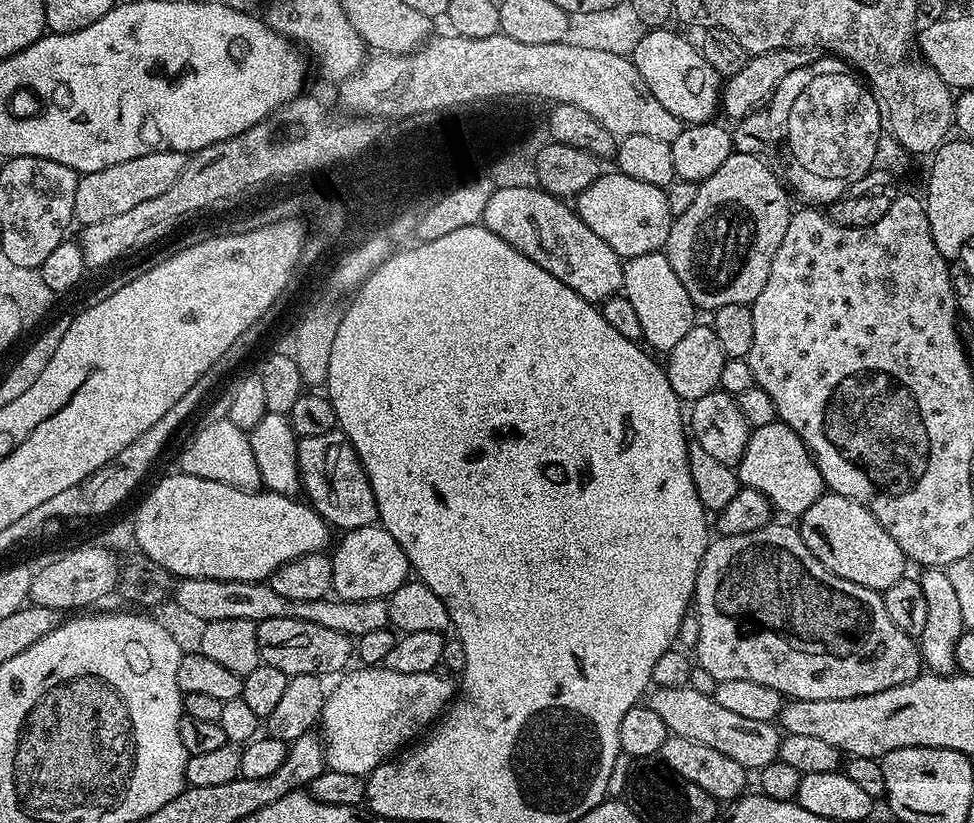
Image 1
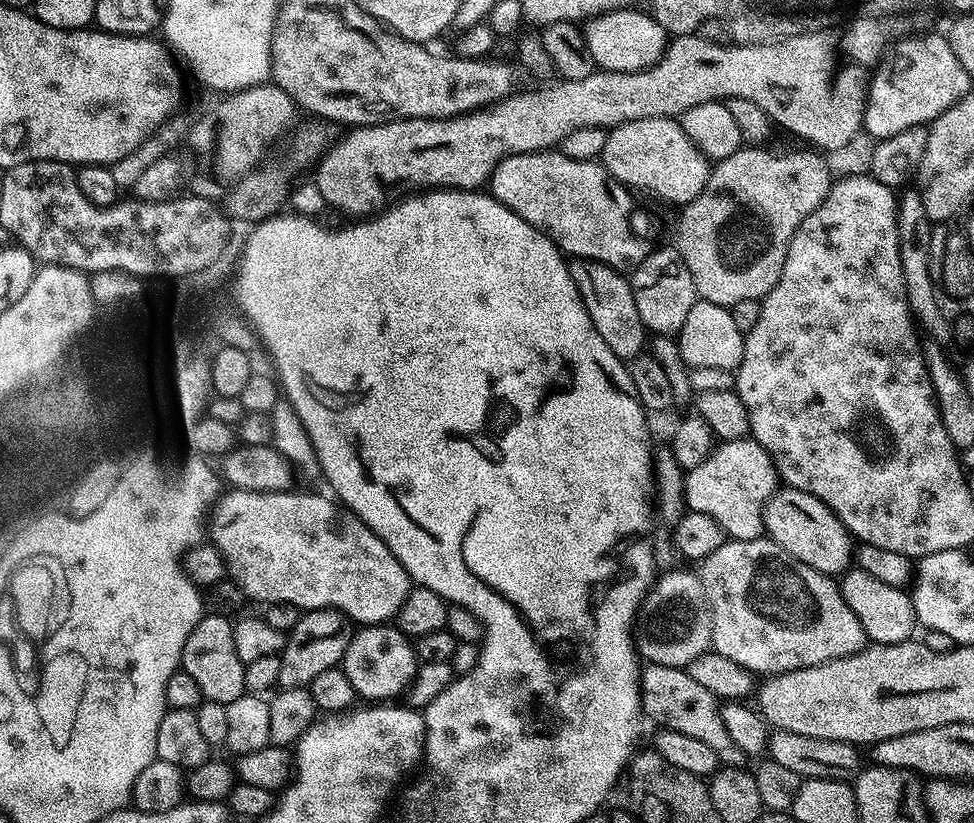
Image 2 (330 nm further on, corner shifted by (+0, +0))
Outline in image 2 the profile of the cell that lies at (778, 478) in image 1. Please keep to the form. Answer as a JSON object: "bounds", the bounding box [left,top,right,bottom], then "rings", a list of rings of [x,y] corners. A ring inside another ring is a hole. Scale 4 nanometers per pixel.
{"bounds":[684,440,778,540],"rings":[[[725,440],[717,443],[702,466],[687,469],[684,502],[689,512],[706,514],[734,540],[759,540],[765,535],[764,503],[778,491],[774,462],[758,441]]]}

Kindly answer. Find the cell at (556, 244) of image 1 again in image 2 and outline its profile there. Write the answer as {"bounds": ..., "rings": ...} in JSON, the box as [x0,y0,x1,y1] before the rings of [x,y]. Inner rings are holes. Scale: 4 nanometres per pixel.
{"bounds":[570,259,646,362],"rings":[[[573,259],[570,267],[582,302],[590,314],[590,322],[594,322],[594,330],[602,334],[606,346],[614,350],[618,359],[625,362],[635,360],[645,351],[646,329],[642,318],[638,318],[638,306],[634,306],[634,294],[629,277],[597,260]]]}

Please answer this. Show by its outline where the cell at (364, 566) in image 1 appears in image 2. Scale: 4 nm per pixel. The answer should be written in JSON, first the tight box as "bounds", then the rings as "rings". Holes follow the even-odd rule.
{"bounds":[278,608,353,688],"rings":[[[313,608],[305,611],[300,620],[287,633],[284,651],[279,658],[282,670],[278,670],[280,688],[307,688],[318,674],[337,667],[346,654],[346,646],[352,640],[353,625],[337,608]]]}

